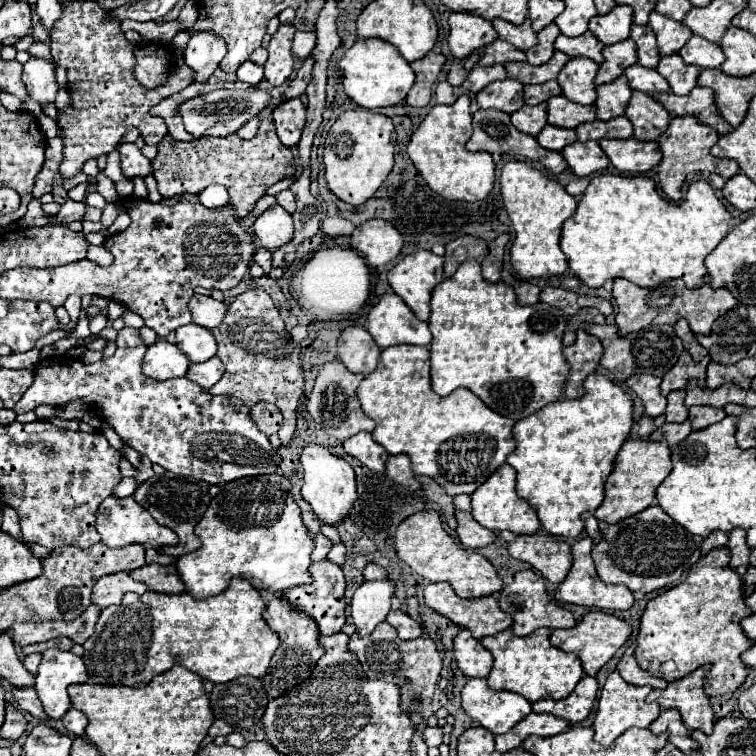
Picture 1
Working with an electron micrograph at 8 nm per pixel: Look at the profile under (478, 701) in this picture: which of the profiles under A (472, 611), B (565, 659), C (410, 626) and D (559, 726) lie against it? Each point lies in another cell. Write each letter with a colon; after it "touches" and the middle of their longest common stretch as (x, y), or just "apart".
A: apart
B: touches (507, 691)
C: apart
D: touches (520, 720)

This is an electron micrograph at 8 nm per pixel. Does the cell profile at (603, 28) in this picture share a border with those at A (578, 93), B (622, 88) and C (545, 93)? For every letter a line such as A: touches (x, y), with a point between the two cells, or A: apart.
A: apart
B: apart
C: apart

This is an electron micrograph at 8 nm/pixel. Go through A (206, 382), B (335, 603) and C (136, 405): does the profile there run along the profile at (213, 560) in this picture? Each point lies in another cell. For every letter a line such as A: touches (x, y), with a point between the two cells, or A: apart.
A: apart
B: touches (300, 584)
C: touches (247, 475)

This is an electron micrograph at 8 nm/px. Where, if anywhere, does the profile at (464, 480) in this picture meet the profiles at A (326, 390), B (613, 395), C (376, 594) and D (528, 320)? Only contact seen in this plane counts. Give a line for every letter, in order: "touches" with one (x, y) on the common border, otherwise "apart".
A: touches (361, 407)
B: touches (514, 441)
C: apart
D: touches (462, 387)

